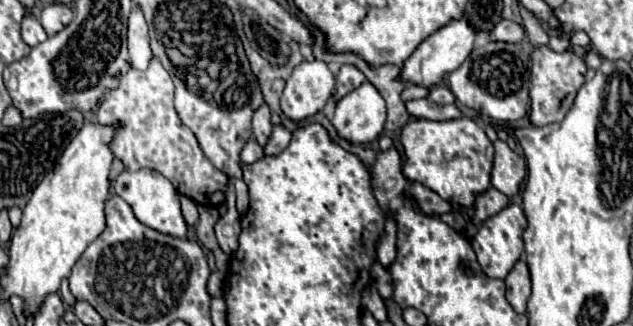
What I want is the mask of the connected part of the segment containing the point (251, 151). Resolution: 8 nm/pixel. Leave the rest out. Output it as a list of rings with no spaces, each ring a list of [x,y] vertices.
[[[252,136],[250,140],[252,140],[252,144],[244,146],[242,156],[240,156],[240,160],[242,160],[242,162],[246,162],[246,164],[252,164],[252,162],[256,162],[258,158],[262,158],[262,156],[264,156],[264,148],[260,148],[260,144],[256,144],[256,138]]]

